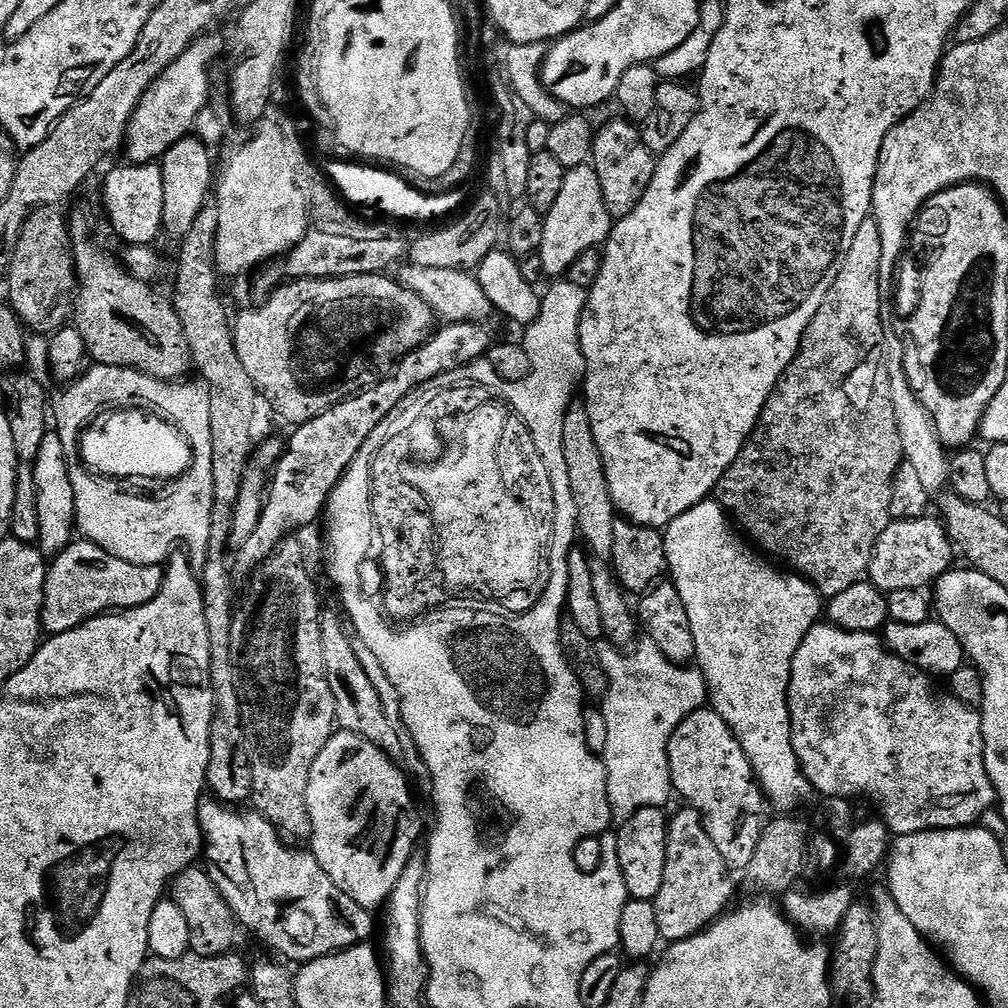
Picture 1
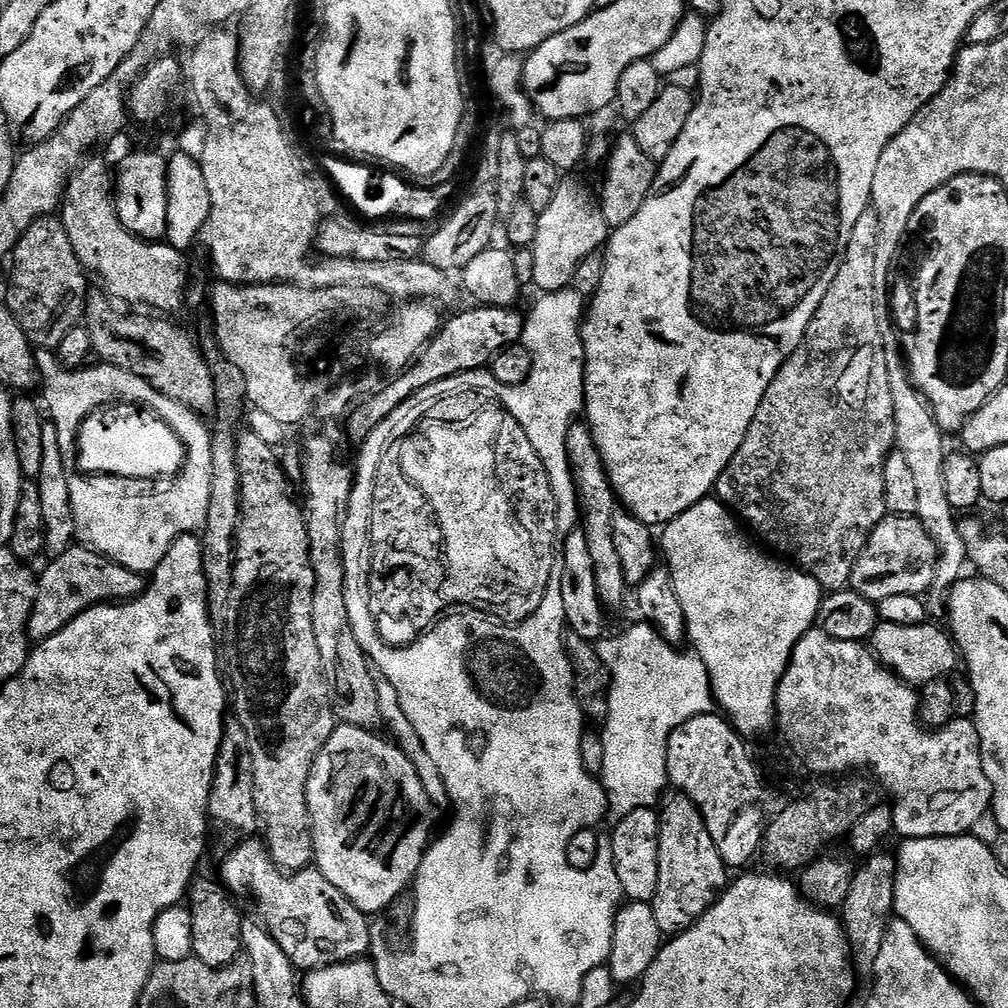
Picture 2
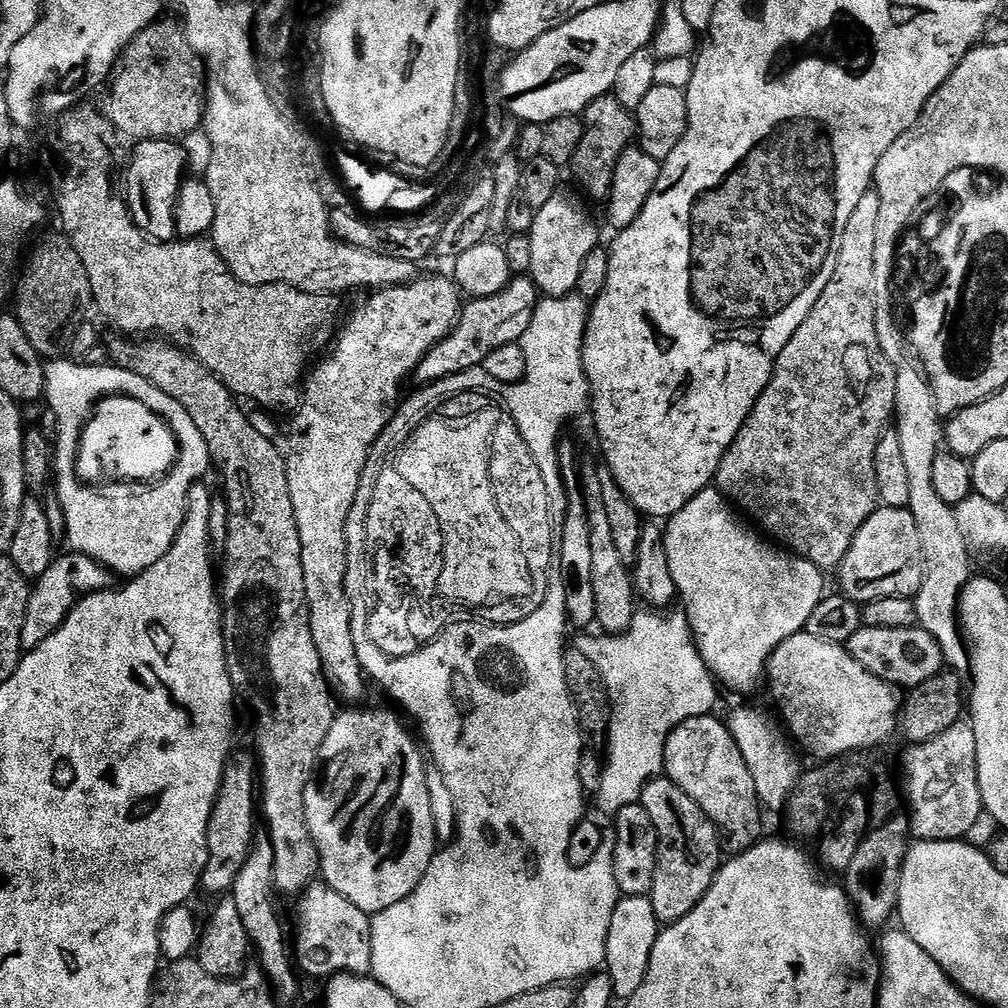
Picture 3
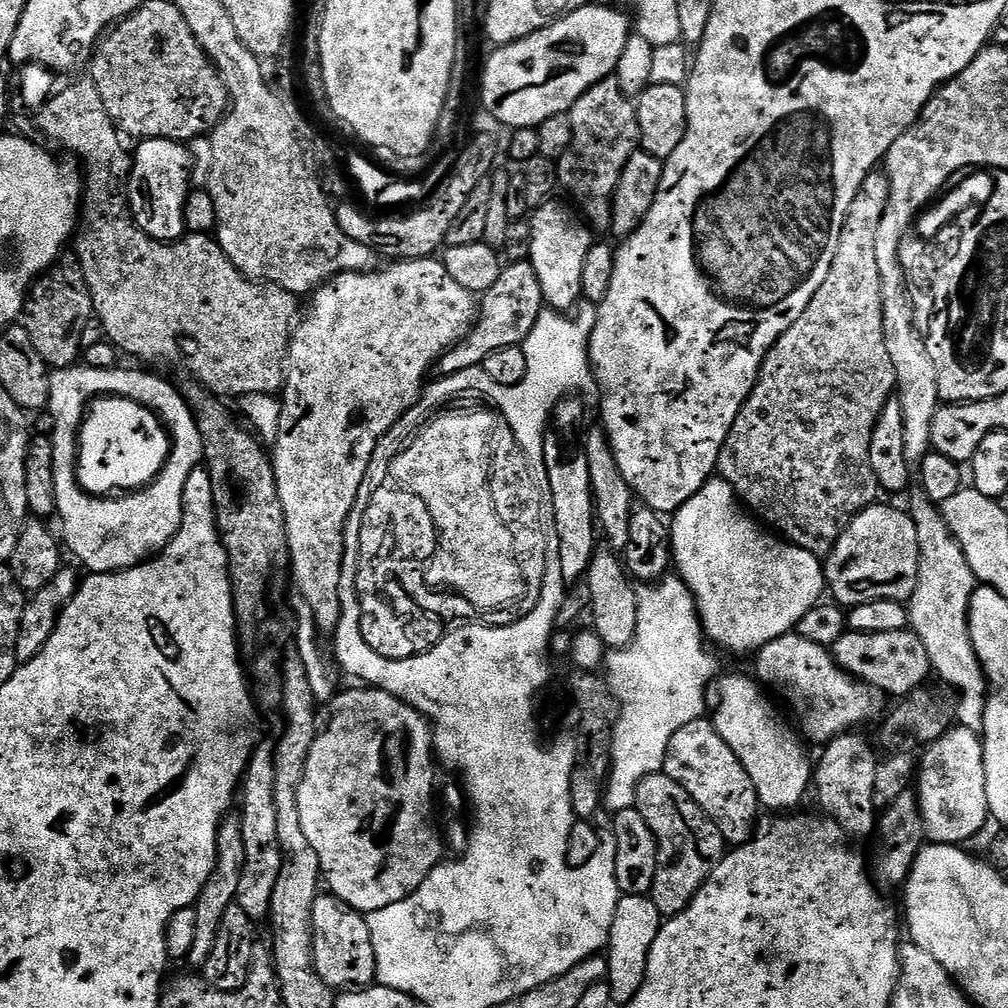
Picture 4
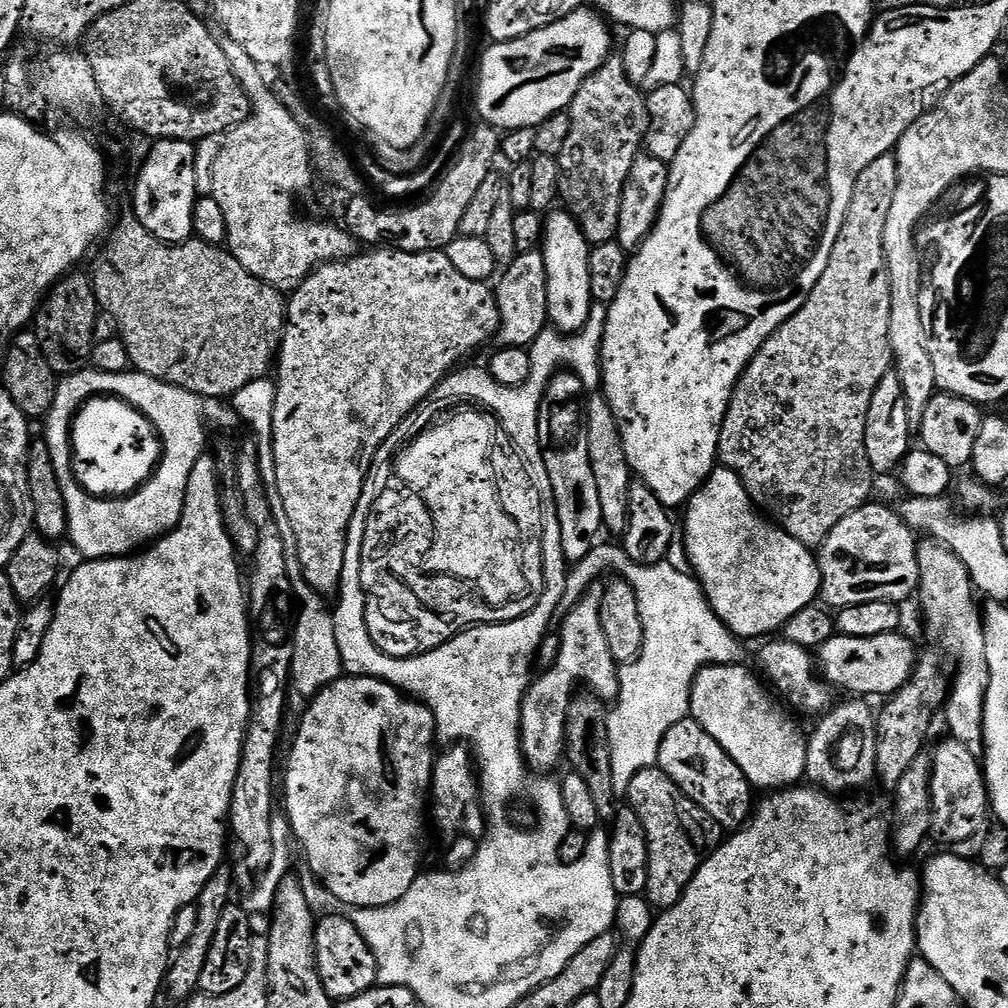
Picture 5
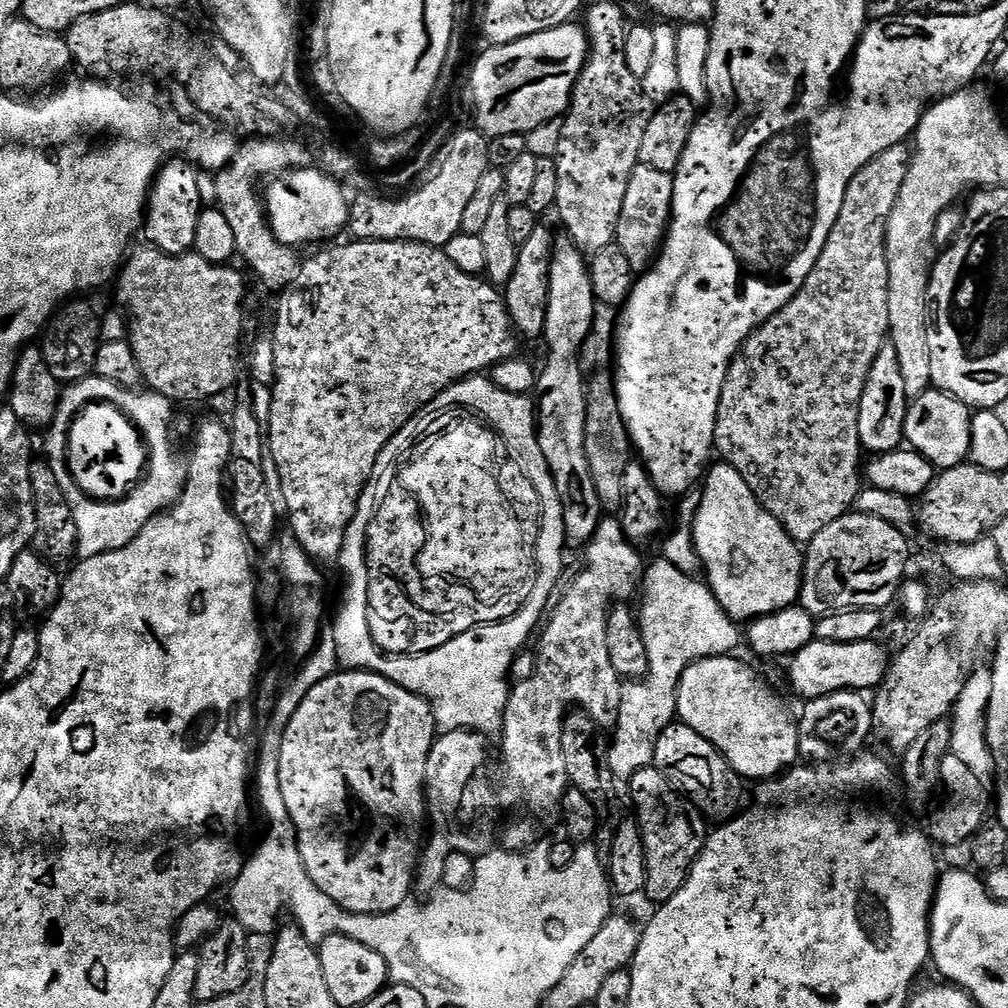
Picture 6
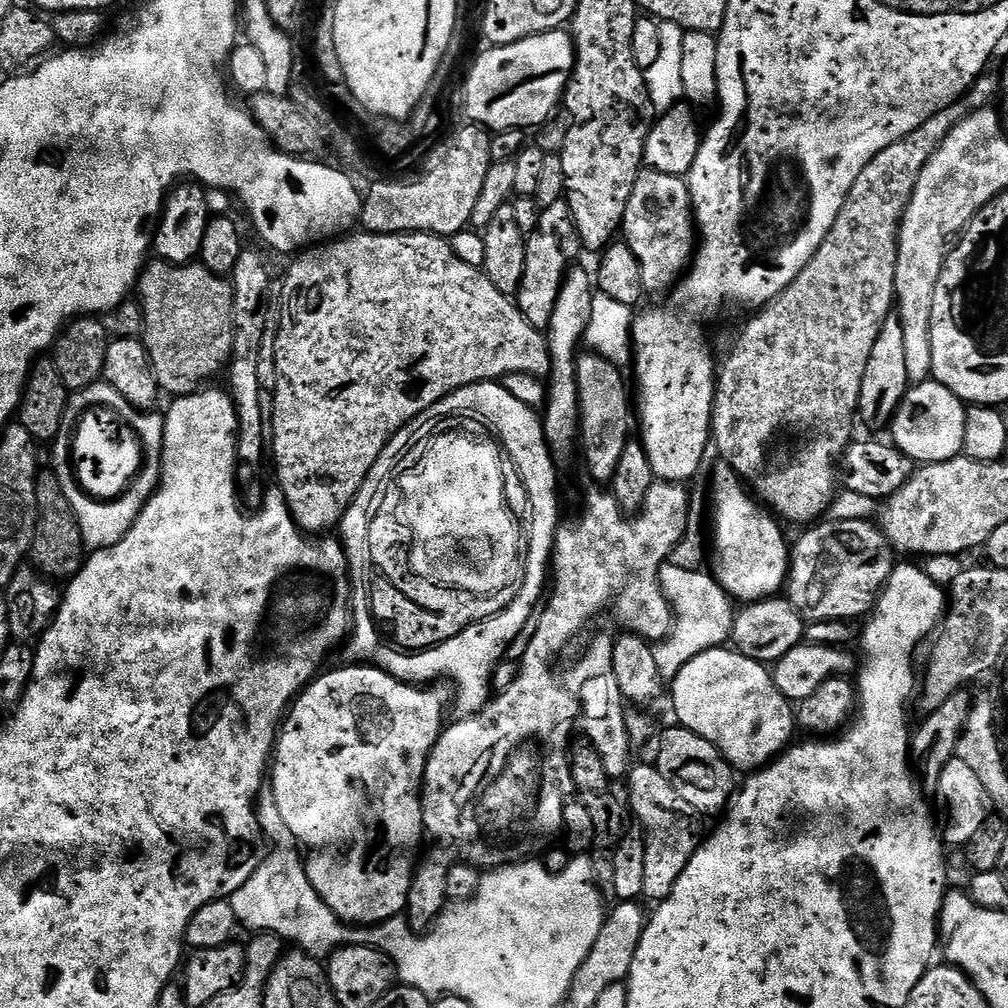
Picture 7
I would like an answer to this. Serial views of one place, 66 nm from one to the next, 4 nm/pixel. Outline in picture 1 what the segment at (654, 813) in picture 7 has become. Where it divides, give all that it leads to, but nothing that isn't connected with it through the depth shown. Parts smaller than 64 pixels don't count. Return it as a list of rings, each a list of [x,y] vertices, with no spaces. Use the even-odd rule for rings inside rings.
[[[680,806],[676,813],[673,811],[668,821],[666,875],[654,901],[661,941],[675,942],[696,936],[729,911],[736,892],[732,876],[733,869],[726,866],[726,858],[718,854],[718,846],[706,834],[700,811],[691,806]]]

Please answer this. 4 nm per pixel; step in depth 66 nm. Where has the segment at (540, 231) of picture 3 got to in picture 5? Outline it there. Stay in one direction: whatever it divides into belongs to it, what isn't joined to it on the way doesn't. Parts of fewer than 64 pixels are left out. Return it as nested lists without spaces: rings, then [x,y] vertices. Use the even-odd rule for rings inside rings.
[[[567,210],[556,211],[549,211],[542,224],[548,322],[558,332],[571,334],[583,330],[594,305],[590,290],[591,272],[588,261],[590,245],[588,239],[582,234],[580,223]]]

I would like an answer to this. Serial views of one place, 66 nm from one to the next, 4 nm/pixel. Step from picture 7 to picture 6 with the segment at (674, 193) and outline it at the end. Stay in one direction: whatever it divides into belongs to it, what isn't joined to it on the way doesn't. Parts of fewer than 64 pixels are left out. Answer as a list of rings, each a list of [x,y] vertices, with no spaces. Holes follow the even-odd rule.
[[[639,163],[630,174],[630,187],[622,202],[622,218],[618,218],[616,243],[622,246],[626,259],[637,274],[643,273],[655,261],[662,241],[668,234],[668,221],[672,218],[672,199],[674,186],[673,173],[654,170],[654,166]]]

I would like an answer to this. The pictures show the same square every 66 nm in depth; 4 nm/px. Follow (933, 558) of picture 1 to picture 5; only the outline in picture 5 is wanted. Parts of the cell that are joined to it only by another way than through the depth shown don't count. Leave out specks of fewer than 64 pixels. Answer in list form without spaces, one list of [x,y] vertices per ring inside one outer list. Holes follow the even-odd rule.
[[[869,502],[846,514],[818,548],[820,566],[819,599],[829,609],[858,606],[862,602],[901,602],[920,586],[917,533],[902,519],[895,507]]]

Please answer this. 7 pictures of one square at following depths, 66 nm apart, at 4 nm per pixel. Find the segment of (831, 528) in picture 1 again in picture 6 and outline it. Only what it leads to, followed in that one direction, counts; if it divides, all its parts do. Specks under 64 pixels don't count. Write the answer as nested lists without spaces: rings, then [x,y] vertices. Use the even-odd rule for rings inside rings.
[[[907,143],[890,146],[890,150],[882,150],[882,154],[878,154],[878,158],[874,158],[869,164],[862,166],[862,170],[858,170],[858,174],[854,174],[854,178],[846,190],[846,198],[842,202],[838,222],[834,222],[834,230],[830,234],[830,238],[826,238],[826,246],[810,274],[810,278],[806,278],[802,290],[798,290],[798,294],[794,294],[790,303],[782,306],[782,310],[778,310],[778,314],[771,316],[740,347],[740,352],[733,358],[730,370],[726,374],[726,382],[722,386],[722,398],[718,402],[718,414],[716,415],[715,451],[724,455],[721,456],[723,463],[734,466],[734,470],[738,470],[738,474],[742,474],[742,478],[746,478],[746,486],[750,486],[750,490],[754,490],[760,505],[770,514],[774,514],[774,518],[778,518],[778,522],[782,522],[784,529],[797,542],[814,539],[819,532],[826,530],[826,526],[830,526],[830,522],[847,516],[849,512],[853,511],[862,487],[862,460],[860,464],[862,449],[858,438],[858,410],[862,402],[862,390],[866,390],[866,378],[870,378],[870,366],[874,366],[874,358],[878,358],[882,346],[889,339],[888,283],[890,274],[888,273],[886,230],[890,214],[900,197],[902,182],[906,182],[909,159],[910,148]]]

